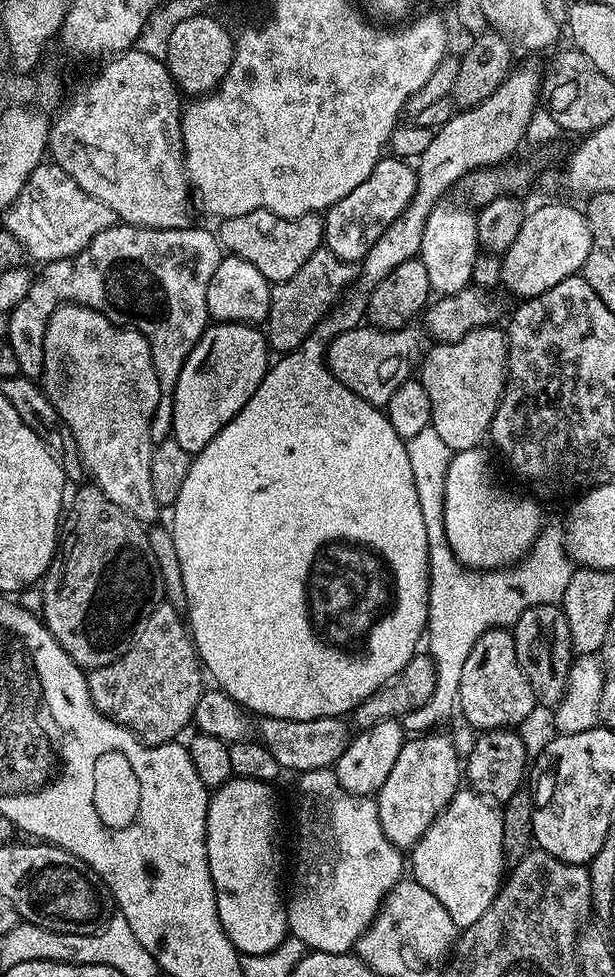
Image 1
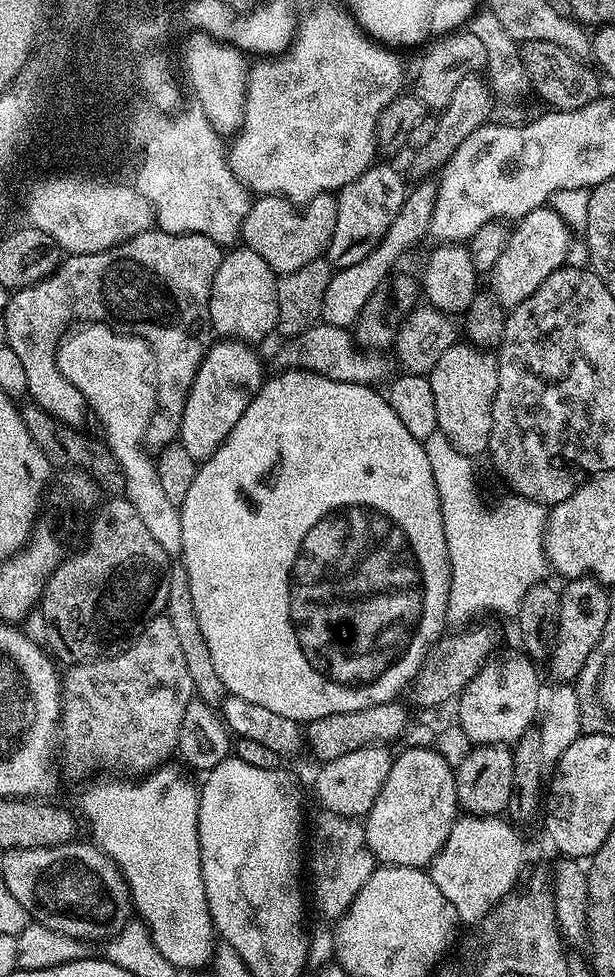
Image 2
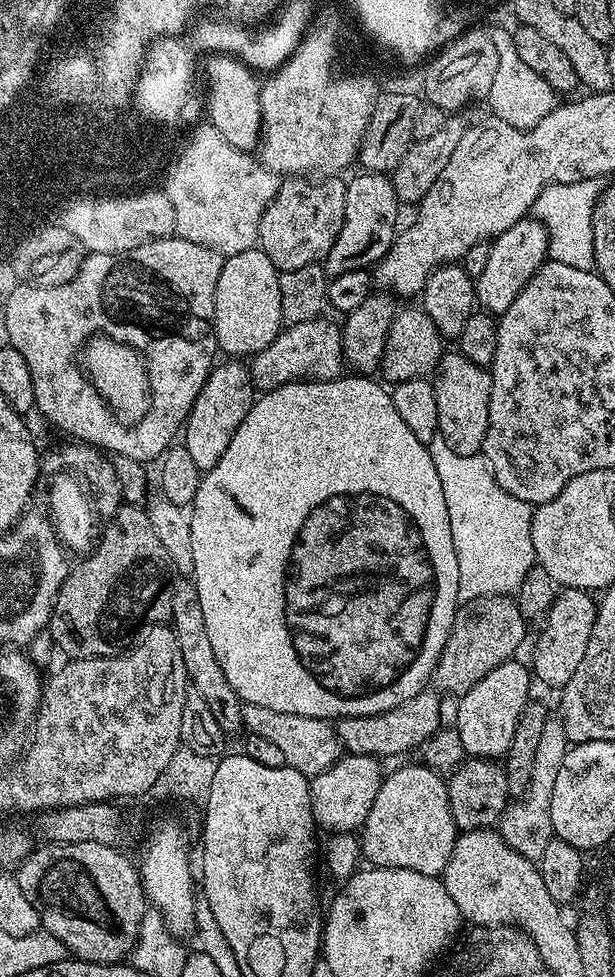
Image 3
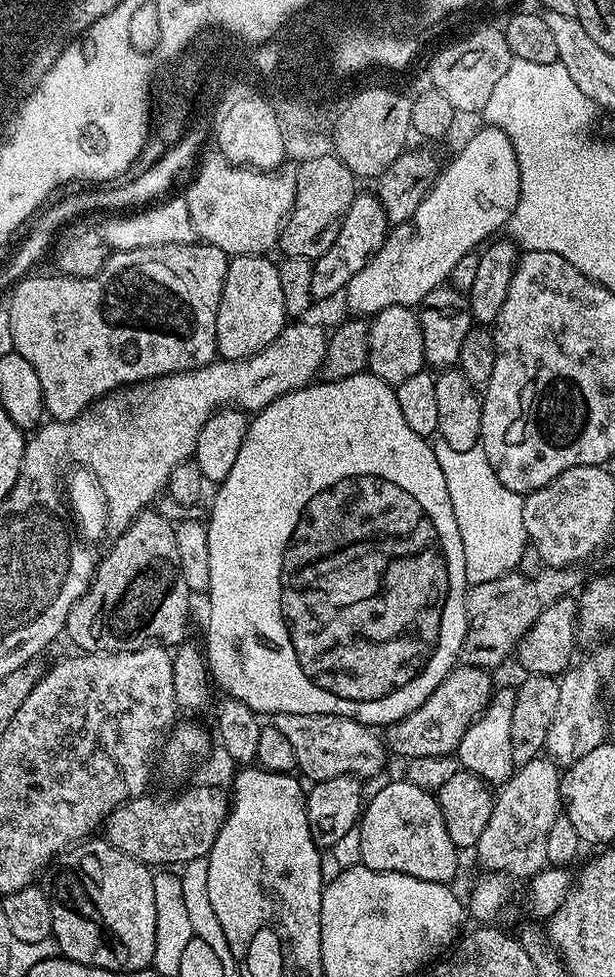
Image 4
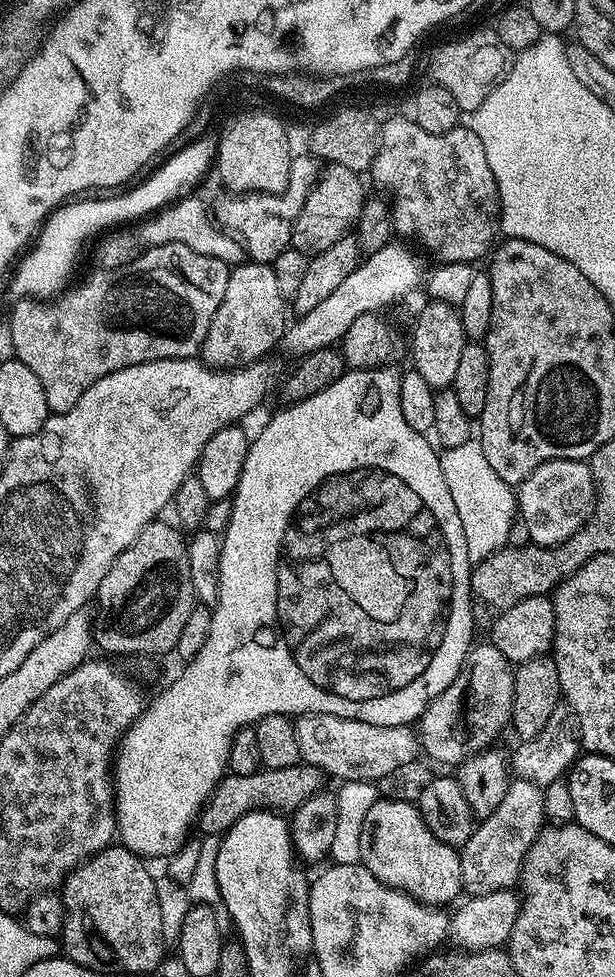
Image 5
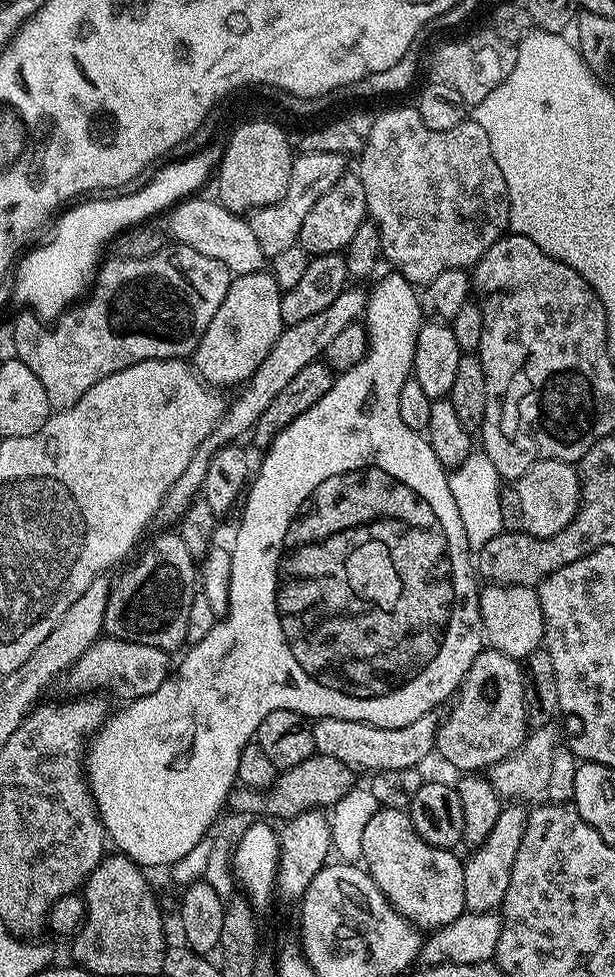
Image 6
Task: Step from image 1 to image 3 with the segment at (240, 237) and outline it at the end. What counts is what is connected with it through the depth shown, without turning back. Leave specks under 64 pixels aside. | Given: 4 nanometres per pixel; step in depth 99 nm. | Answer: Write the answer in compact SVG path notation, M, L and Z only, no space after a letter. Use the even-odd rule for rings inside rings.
M336 174L315 182L308 178L281 179L278 194L262 214L256 239L260 251L270 258L270 262L274 262L277 272L321 263L326 254L330 254L330 246L334 246L338 230L342 230L342 218L346 218L348 186L340 179Z

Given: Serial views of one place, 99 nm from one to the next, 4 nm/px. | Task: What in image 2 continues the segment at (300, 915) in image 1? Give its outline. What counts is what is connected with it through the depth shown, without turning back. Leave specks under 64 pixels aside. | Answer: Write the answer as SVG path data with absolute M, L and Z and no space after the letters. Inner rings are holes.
M327 810L321 811L321 816L316 820L316 829L312 832L312 857L307 857L306 860L306 872L312 875L312 896L310 892L310 900L316 903L316 908L318 911L321 912L320 916L323 917L325 921L329 922L336 922L339 921L342 916L344 916L345 912L349 907L351 907L352 903L354 902L356 895L364 886L366 886L366 882L369 878L371 878L373 872L376 871L378 867L378 861L375 856L373 856L372 851L368 849L368 842L366 840L366 834L364 833L364 826L363 823L359 819L350 817L350 816L343 816L338 812L329 812Z

